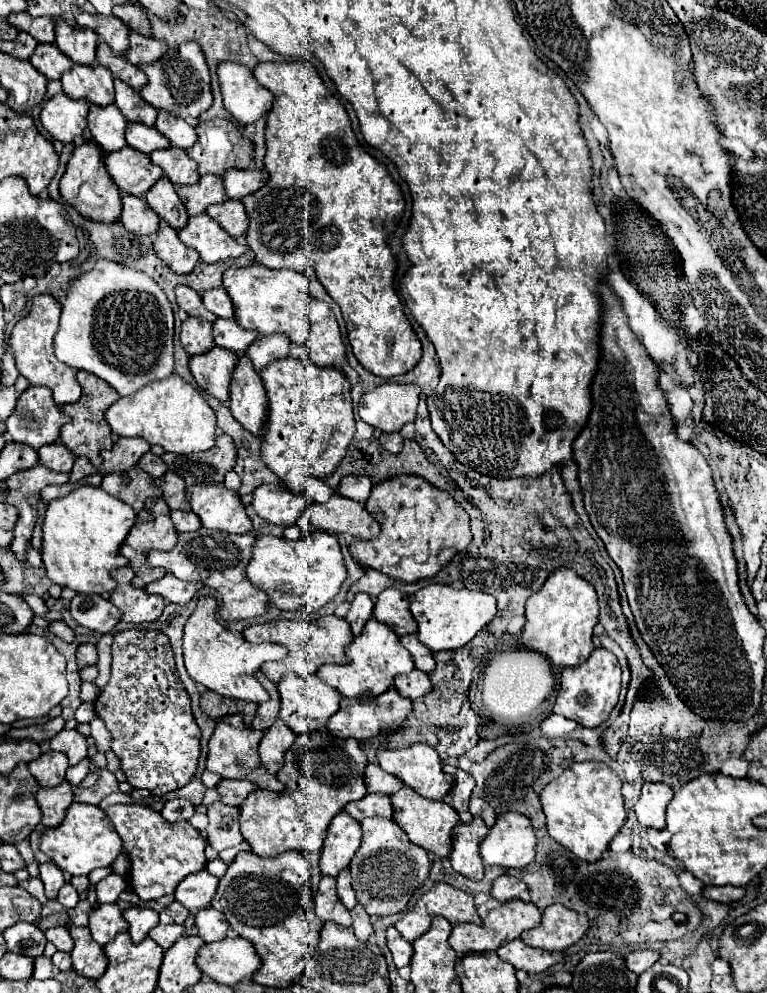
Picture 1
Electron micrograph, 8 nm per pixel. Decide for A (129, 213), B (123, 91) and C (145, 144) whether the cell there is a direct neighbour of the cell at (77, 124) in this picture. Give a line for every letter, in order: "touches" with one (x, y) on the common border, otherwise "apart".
A: apart
B: apart
C: apart

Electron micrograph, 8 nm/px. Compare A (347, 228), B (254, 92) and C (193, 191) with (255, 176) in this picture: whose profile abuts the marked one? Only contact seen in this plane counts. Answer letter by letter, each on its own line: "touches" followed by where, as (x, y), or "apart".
A: touches (261, 186)
B: apart
C: touches (224, 187)

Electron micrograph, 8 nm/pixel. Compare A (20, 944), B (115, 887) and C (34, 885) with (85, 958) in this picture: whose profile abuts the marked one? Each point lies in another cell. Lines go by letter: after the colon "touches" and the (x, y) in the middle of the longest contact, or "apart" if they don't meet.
A: apart
B: apart
C: apart

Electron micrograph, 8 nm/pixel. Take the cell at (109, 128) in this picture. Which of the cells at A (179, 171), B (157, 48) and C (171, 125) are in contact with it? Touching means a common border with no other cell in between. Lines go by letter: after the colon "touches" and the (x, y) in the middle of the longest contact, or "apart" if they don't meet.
A: apart
B: apart
C: apart

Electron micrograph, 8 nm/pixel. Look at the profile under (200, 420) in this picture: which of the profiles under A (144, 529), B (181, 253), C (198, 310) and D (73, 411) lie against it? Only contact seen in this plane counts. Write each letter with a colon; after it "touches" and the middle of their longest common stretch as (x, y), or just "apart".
A: apart
B: apart
C: apart
D: touches (107, 420)

